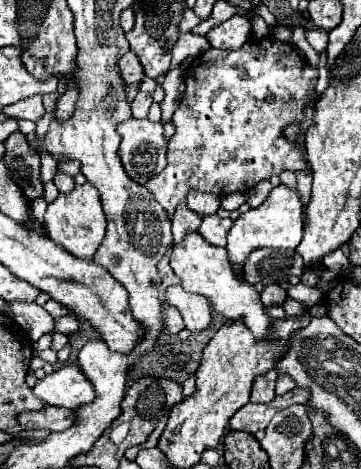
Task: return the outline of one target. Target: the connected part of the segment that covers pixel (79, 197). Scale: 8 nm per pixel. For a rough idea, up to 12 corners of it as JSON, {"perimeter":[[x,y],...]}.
{"perimeter":[[77,185],[45,211],[47,237],[93,259],[105,237],[97,189]]}

